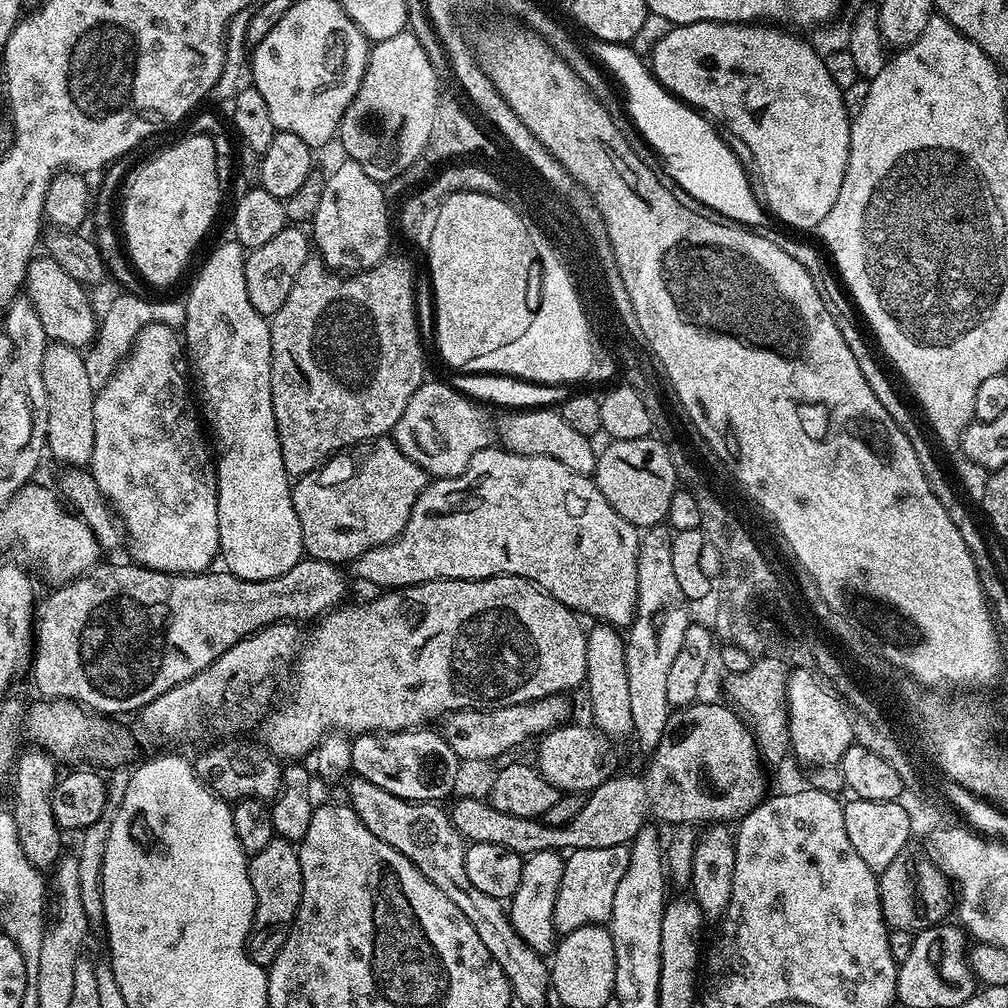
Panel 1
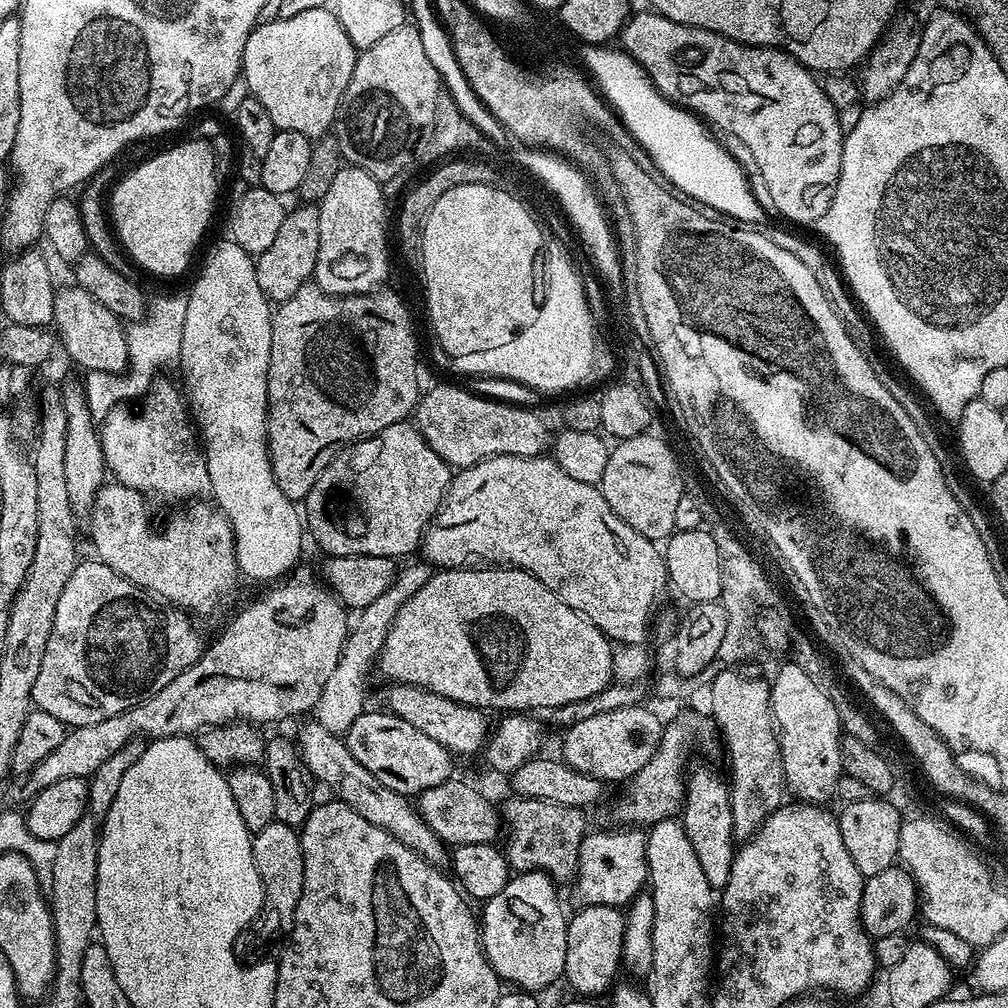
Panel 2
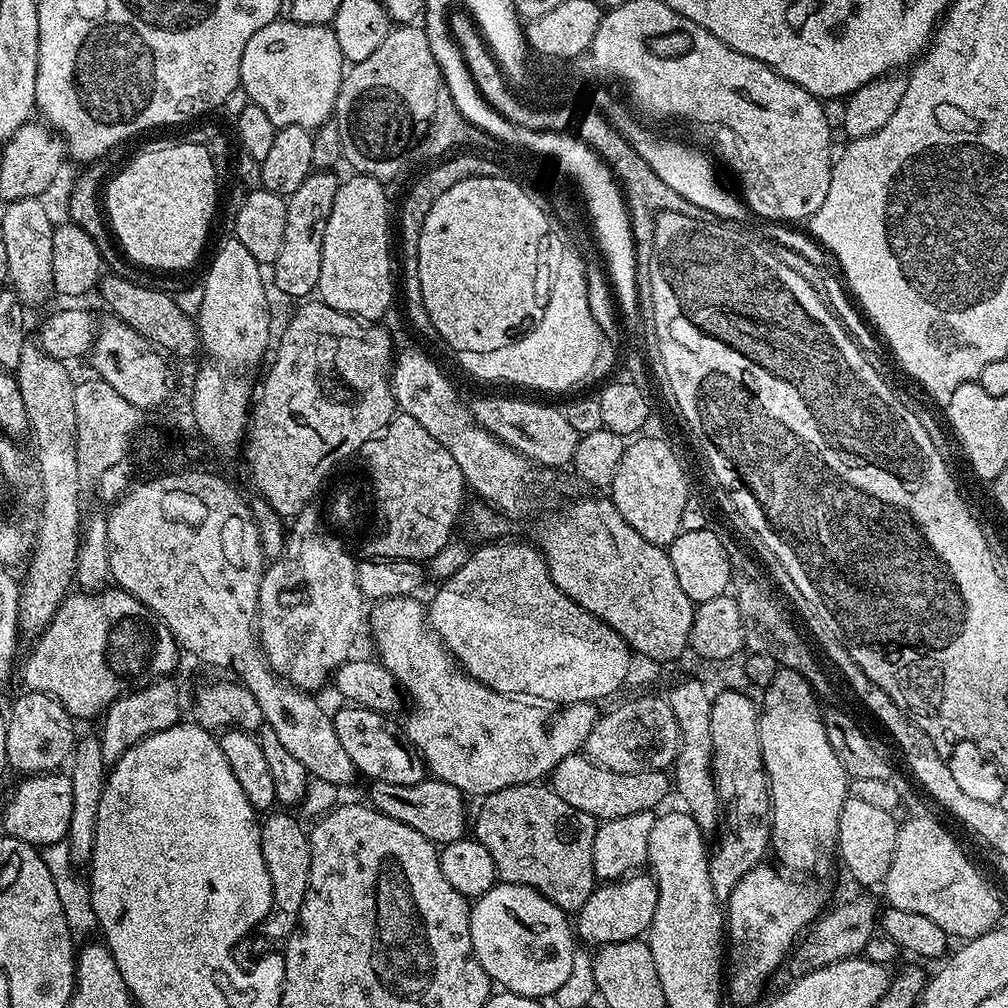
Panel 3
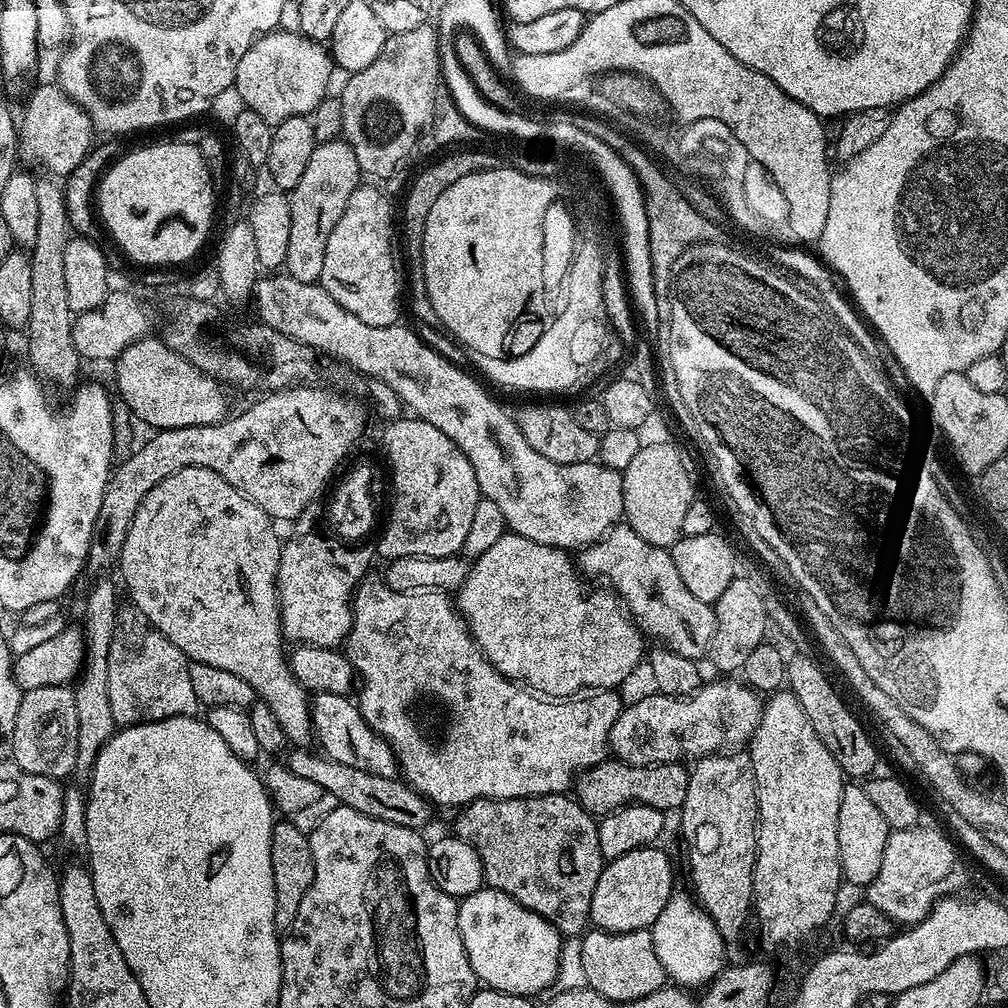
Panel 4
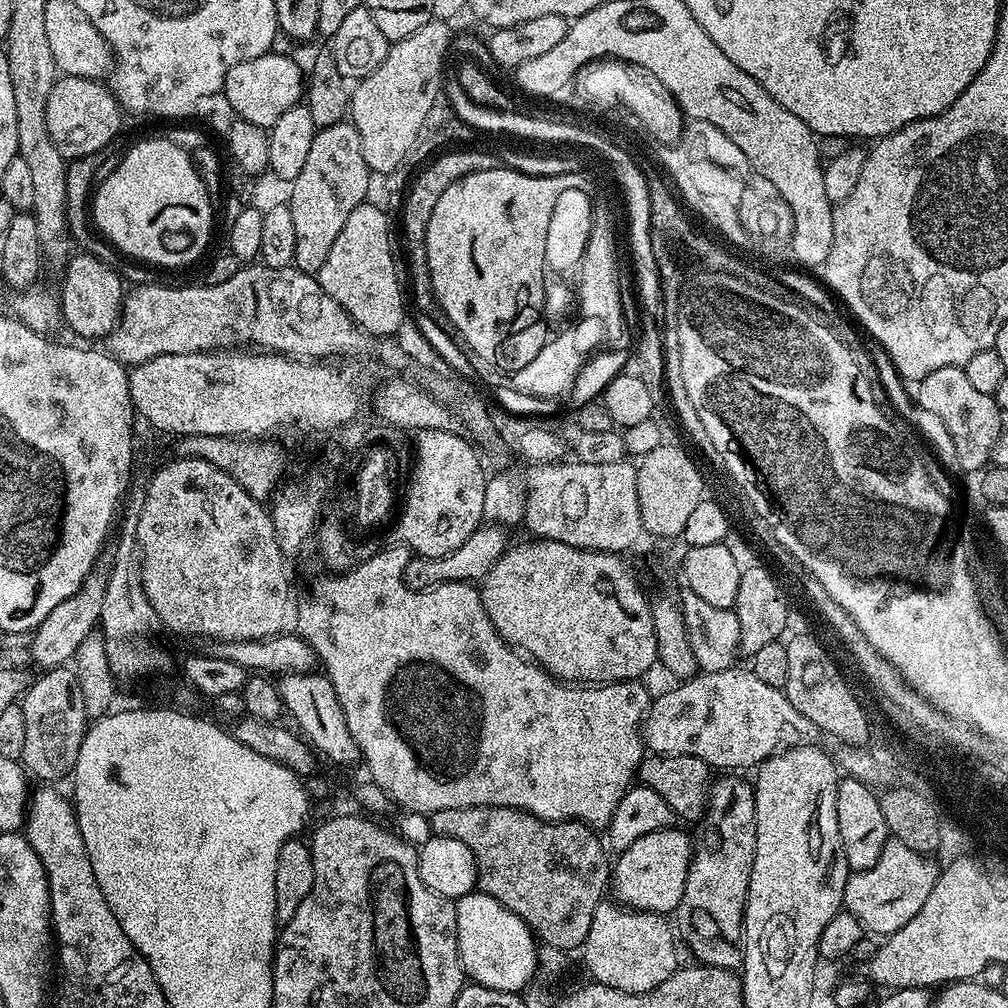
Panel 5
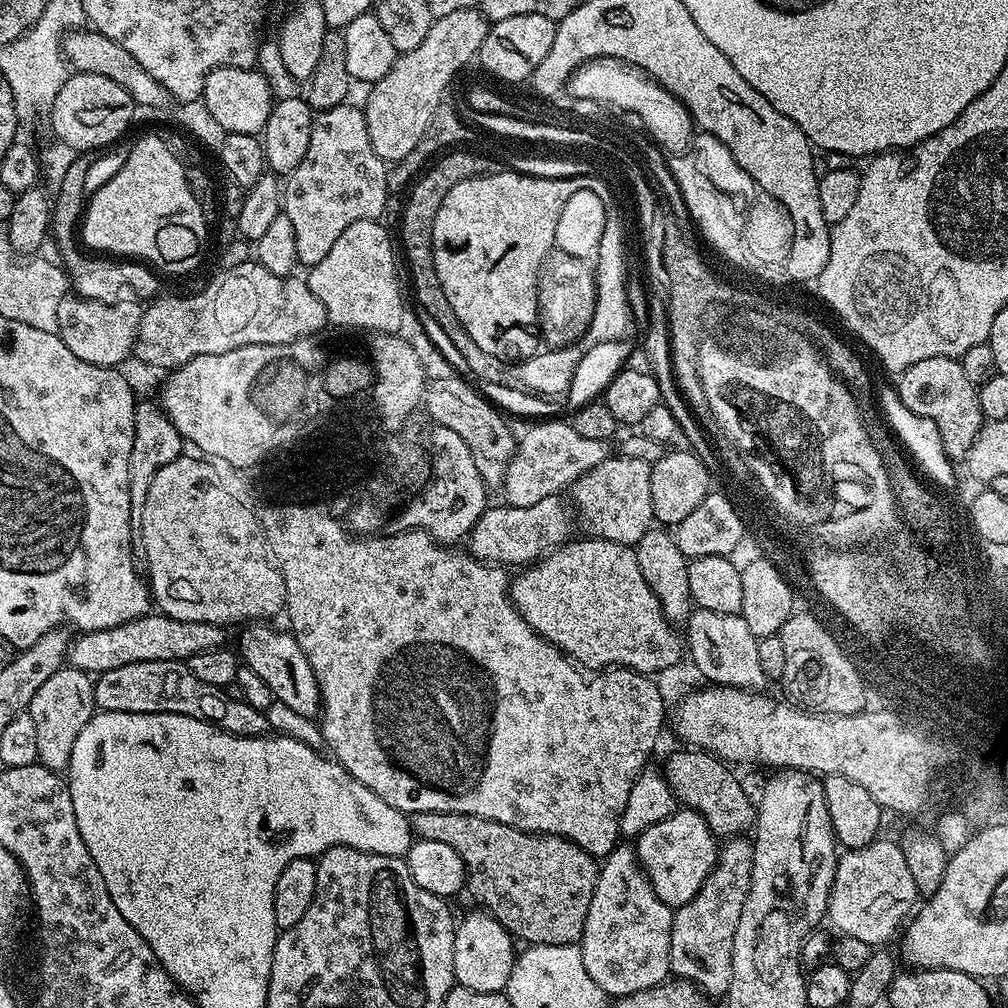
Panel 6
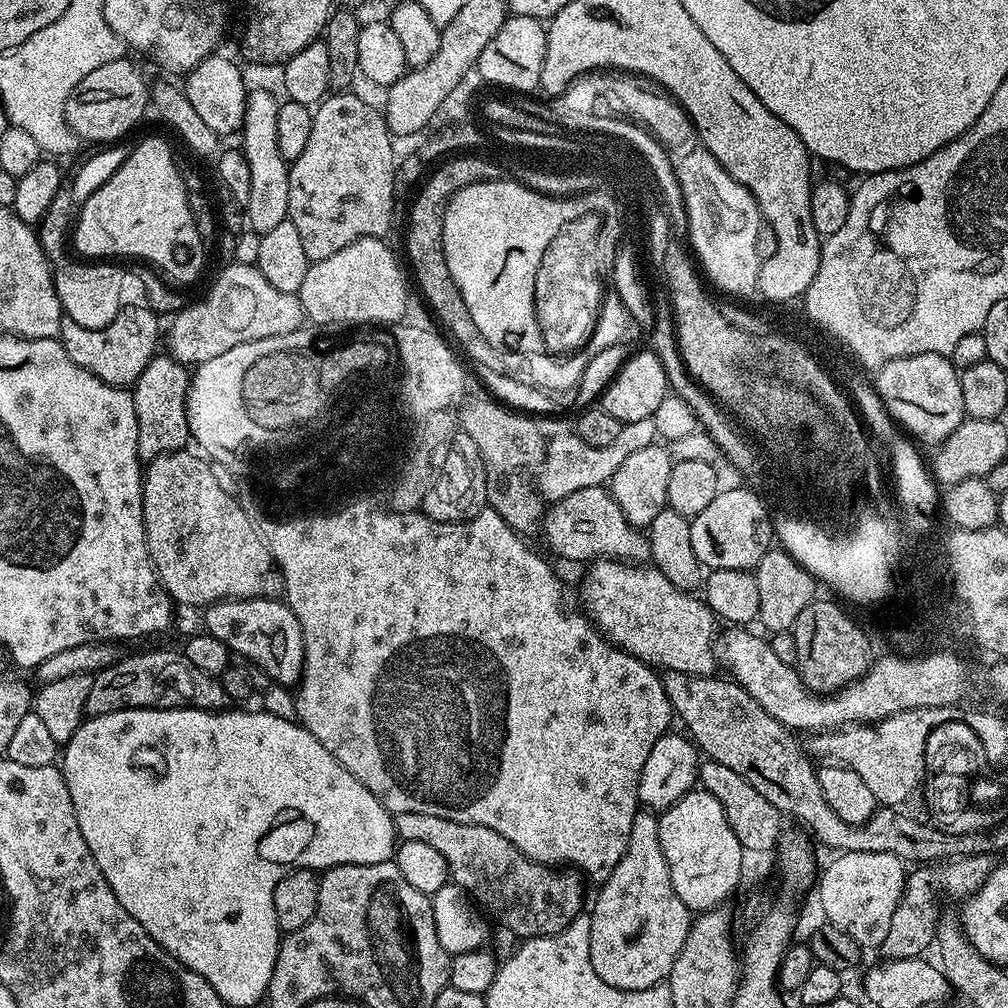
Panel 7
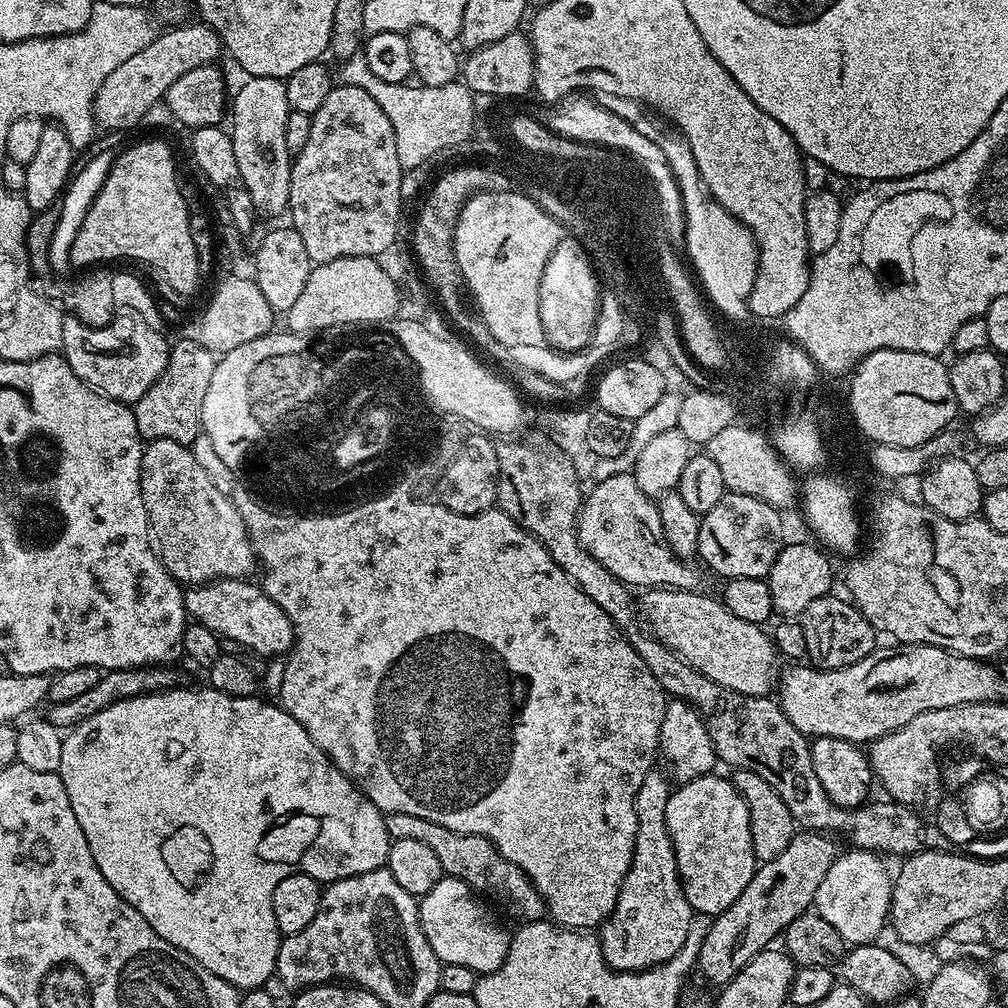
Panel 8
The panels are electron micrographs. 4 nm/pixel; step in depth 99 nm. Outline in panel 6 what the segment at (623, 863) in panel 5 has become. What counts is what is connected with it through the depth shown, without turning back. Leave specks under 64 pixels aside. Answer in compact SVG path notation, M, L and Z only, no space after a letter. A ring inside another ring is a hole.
M681 807L670 814L670 818L662 818L662 822L635 837L634 847L640 867L648 875L650 886L654 886L654 894L658 894L668 908L675 910L686 906L686 902L698 894L712 872L718 855L718 837L693 808Z

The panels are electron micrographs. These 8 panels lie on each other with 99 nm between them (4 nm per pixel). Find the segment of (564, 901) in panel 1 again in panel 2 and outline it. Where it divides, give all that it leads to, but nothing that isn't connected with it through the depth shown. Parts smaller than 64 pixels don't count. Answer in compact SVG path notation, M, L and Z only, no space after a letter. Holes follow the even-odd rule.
M624 826L616 831L620 832L595 832L592 830L585 835L582 846L578 850L578 862L574 877L576 896L580 899L581 905L597 904L611 908L627 906L631 904L635 896L639 896L645 891L646 885L649 883L645 833L636 826Z

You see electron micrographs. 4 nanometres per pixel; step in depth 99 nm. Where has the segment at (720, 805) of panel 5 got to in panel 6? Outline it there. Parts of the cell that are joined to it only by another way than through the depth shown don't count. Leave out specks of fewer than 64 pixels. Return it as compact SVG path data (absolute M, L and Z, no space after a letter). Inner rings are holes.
M728 838L719 845L716 865L706 878L706 882L686 902L686 906L675 909L672 917L672 937L670 938L670 972L673 977L689 980L709 998L727 997L732 977L732 955L734 954L734 934L738 930L738 918L742 918L742 906L746 906L746 894L750 894L750 878L754 870L754 850L748 838Z

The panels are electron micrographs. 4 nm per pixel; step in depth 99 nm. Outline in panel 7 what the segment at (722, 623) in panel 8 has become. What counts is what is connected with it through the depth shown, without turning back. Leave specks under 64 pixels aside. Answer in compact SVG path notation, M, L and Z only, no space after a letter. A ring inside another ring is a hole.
M605 558L589 563L587 568L584 585L580 588L580 596L584 599L582 608L611 644L657 670L685 672L695 676L710 676L717 671L712 642L718 635L718 621L699 595L683 592L657 568L641 566L636 562Z

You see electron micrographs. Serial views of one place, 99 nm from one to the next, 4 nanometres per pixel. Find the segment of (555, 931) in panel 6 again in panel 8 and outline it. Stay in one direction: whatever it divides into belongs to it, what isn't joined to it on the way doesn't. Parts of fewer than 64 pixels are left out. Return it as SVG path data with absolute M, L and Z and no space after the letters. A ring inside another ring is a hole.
M390 812L385 815L384 821L392 840L411 838L430 846L438 862L442 862L445 877L466 882L473 892L485 901L493 900L506 915L513 916L516 922L545 919L546 905L532 885L532 879L518 866L514 866L514 862L502 858L500 851L486 838L455 832L446 826L438 826L438 822L430 822L430 818L418 818L418 814Z

